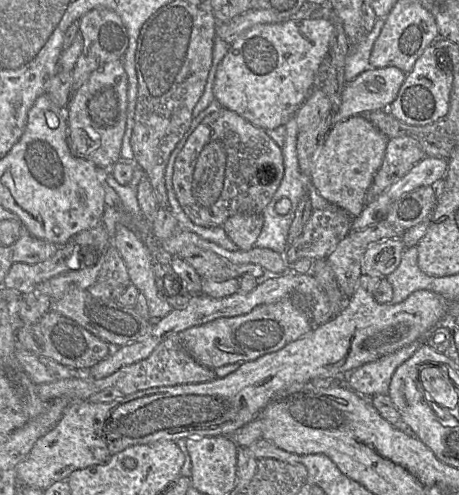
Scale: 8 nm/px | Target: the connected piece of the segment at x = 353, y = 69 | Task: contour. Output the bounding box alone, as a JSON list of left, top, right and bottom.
[345,18,385,83]

